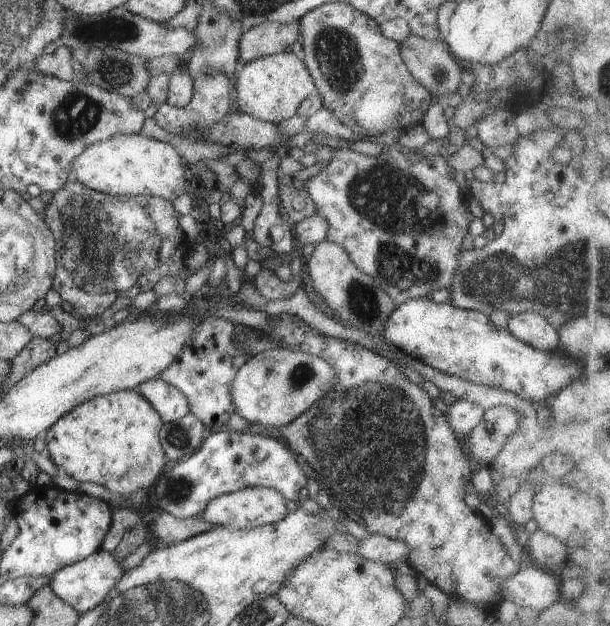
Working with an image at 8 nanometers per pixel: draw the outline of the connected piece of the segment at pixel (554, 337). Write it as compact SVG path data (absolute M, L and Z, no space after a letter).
M524 312L509 319L507 331L518 341L541 352L551 352L559 348L558 331L538 314Z

